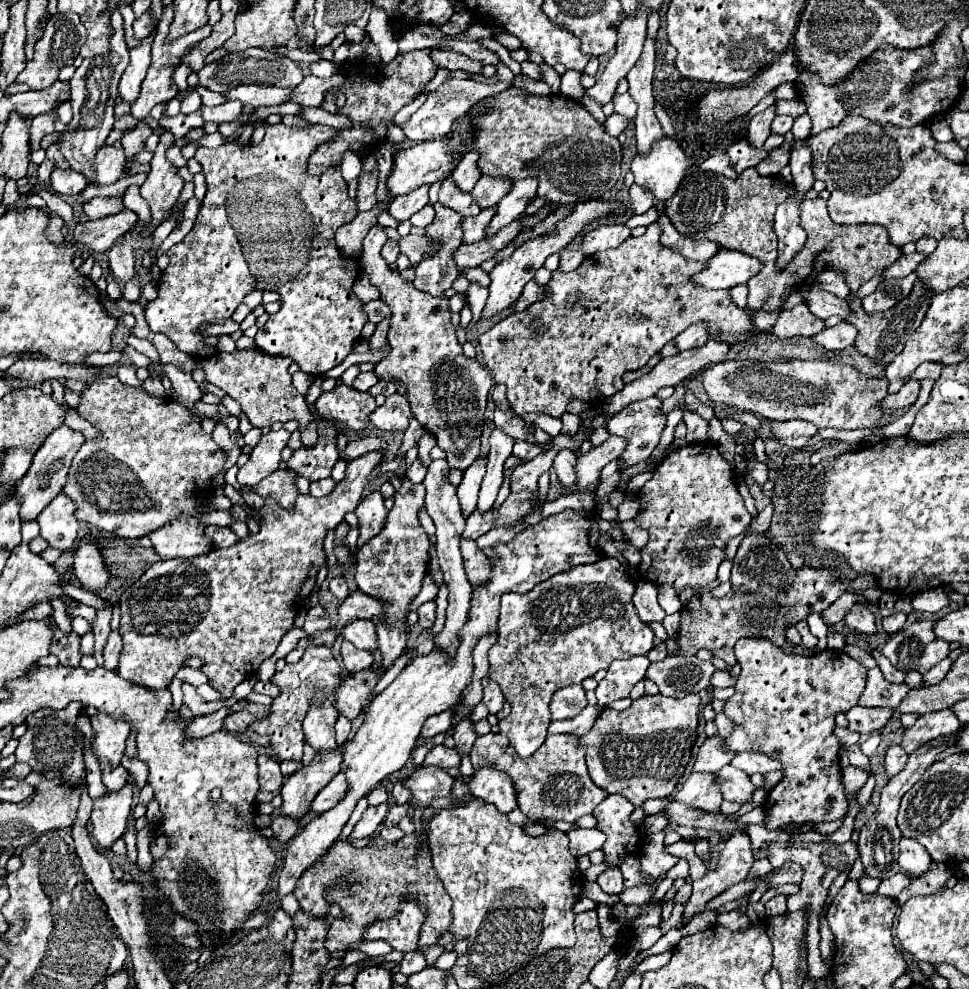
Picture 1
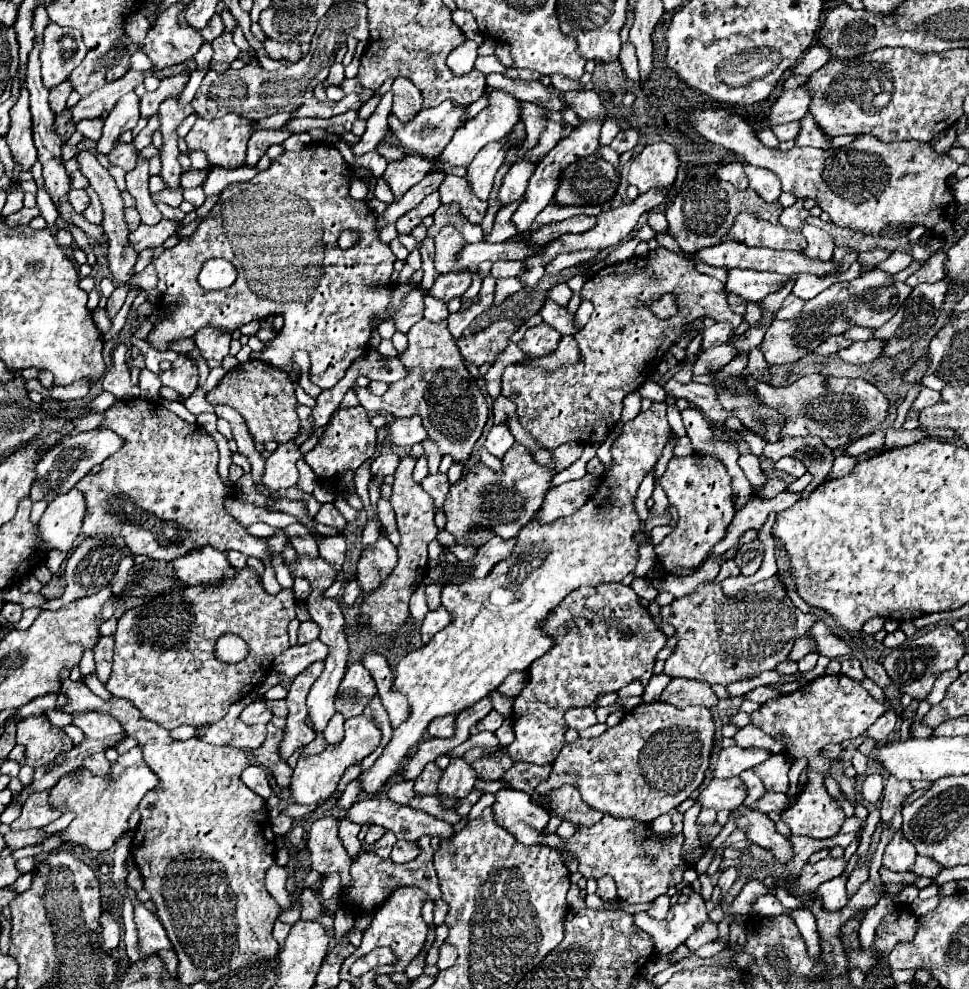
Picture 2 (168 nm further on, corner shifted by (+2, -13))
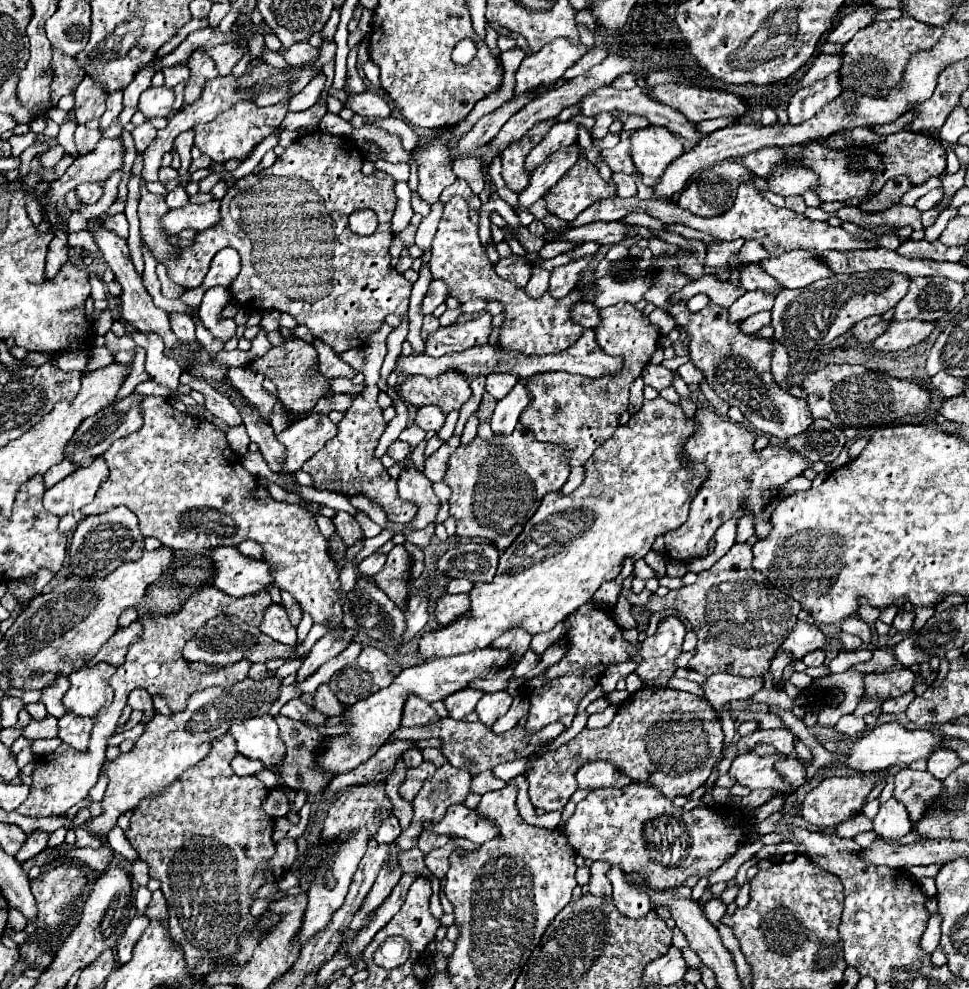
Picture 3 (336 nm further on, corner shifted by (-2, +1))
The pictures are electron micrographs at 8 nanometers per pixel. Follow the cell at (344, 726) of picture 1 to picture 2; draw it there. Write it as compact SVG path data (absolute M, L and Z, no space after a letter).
M334 714L334 716L330 718L330 724L328 724L328 726L324 728L324 732L322 732L328 744L338 744L338 742L342 740L342 736L344 736L342 724L344 724L344 718L342 718L340 714Z

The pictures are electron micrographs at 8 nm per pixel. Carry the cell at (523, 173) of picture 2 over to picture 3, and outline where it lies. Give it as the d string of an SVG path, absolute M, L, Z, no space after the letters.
M558 122L550 128L550 132L542 138L540 144L536 144L530 154L524 160L526 172L532 172L536 166L540 166L550 154L554 154L560 148L570 146L578 138L578 126L572 122Z

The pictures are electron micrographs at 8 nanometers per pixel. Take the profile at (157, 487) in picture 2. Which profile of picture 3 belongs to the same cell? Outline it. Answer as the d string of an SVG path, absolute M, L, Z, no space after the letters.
M144 396L138 402L138 410L144 418L144 426L130 436L116 440L102 454L110 474L102 482L92 504L82 508L82 514L92 516L116 506L126 506L138 516L142 536L154 536L172 550L200 552L206 548L238 546L245 540L254 540L264 548L264 560L270 566L274 582L282 590L288 590L316 624L324 624L330 632L344 634L348 628L342 624L342 618L348 598L340 590L340 572L336 568L336 560L328 552L328 540L322 538L314 518L296 504L274 502L270 492L260 488L262 484L246 472L240 456L230 450L224 432L212 422L176 410L162 396Z

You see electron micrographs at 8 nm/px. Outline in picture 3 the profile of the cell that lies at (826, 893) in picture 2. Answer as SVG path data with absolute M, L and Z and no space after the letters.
M890 798L886 804L880 806L878 816L874 818L874 832L876 836L888 840L888 842L898 842L912 830L912 822L908 812L904 810L902 802Z

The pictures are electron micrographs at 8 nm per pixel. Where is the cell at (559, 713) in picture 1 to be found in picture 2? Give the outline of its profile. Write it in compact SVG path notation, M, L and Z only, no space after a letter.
M572 708L570 712L564 714L564 720L568 724L568 728L576 728L578 732L584 728L590 728L594 724L598 724L596 714L592 708Z

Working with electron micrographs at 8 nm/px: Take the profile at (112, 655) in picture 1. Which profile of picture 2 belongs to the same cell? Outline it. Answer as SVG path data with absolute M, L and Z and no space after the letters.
M102 636L98 644L94 646L94 658L96 658L96 674L100 682L106 682L112 672L112 654L114 654L114 638Z

